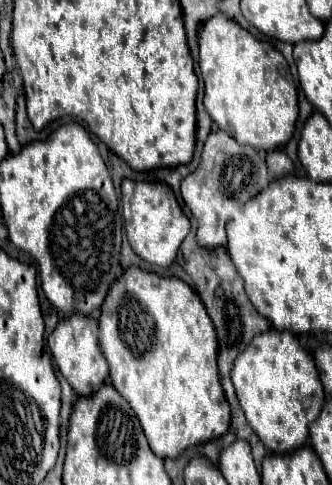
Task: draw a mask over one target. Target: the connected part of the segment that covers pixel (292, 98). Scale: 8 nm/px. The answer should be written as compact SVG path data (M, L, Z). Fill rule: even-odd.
M213 16L199 32L199 66L205 82L205 110L239 144L275 150L287 144L299 114L297 90L289 64L271 44L257 40L227 16Z

